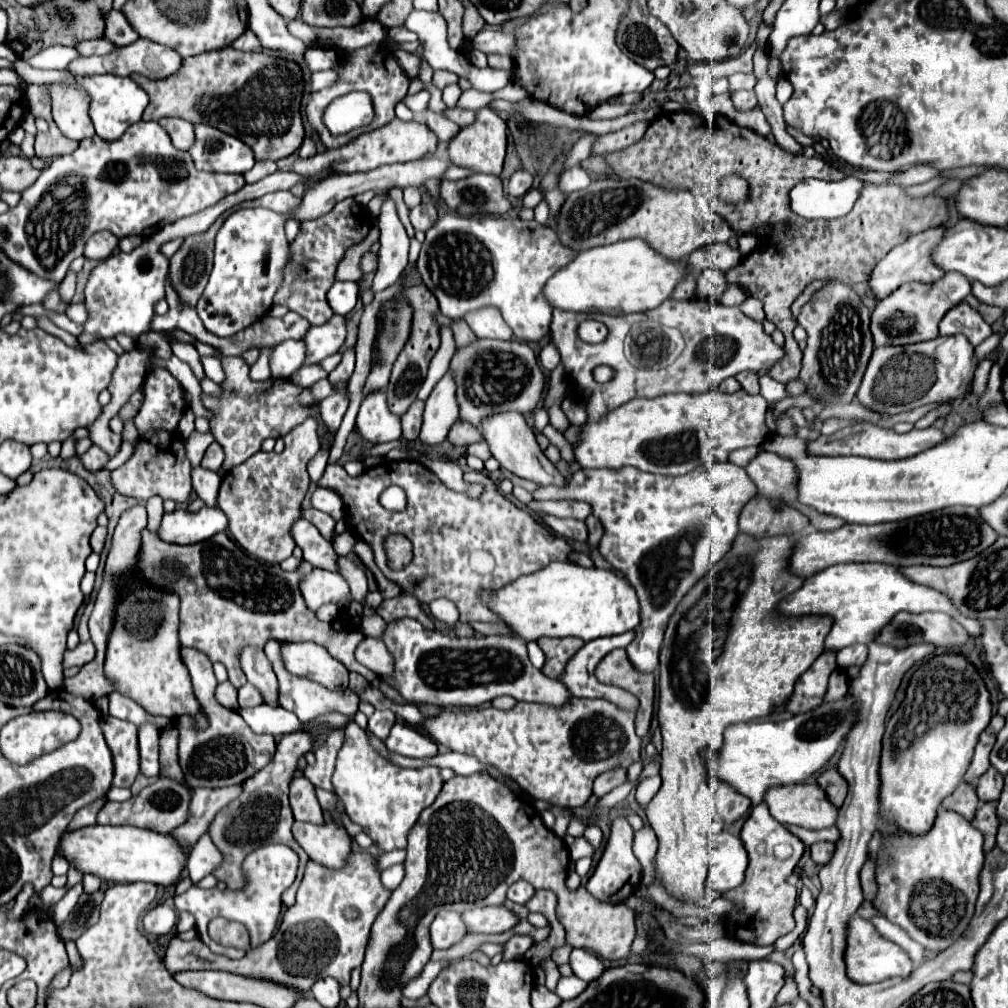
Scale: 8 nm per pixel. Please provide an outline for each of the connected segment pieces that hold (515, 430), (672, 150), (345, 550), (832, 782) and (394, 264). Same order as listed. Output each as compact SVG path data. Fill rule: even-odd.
M509 411L509 413L495 413L495 415L485 417L481 421L481 435L487 441L491 455L501 463L503 469L511 471L513 475L535 481L543 487L545 485L565 485L565 479L561 477L561 473L555 469L553 463L549 463L549 459L539 449L535 441L535 433L531 431L527 419L521 413Z
M677 111L677 113L669 113L669 115L659 115L655 121L651 121L651 125L647 127L641 141L625 147L621 151L605 153L603 159L615 171L615 175L619 179L637 177L637 179L651 181L651 183L667 187L667 189L701 187L703 195L711 201L713 209L733 227L733 231L737 231L741 235L757 233L757 237L759 237L757 249L745 257L745 263L741 261L739 265L729 269L725 273L725 277L729 283L745 287L751 293L751 297L761 299L767 319L771 323L775 323L777 329L785 335L785 357L779 363L775 363L769 371L769 375L781 383L793 381L801 371L801 357L803 355L801 355L797 341L793 339L793 329L795 329L797 321L793 319L791 305L795 303L795 299L803 293L803 289L811 281L835 279L845 285L867 283L871 279L875 265L895 245L903 243L905 239L909 239L911 235L915 235L919 231L939 227L949 221L949 207L947 207L945 197L939 197L939 195L911 197L905 193L903 185L865 185L859 193L855 209L849 215L845 215L843 219L837 219L833 223L811 223L807 219L799 219L799 215L795 215L795 213L791 213L791 209L787 209L787 195L789 195L791 187L805 177L821 177L827 181L839 181L845 177L845 173L834 165L827 164L819 157L808 158L789 155L787 151L783 151L779 145L771 143L763 135L759 135L747 127L739 127L737 123L729 121L723 115L703 115L703 113L693 113L693 111ZM727 175L739 175L749 183L749 199L745 203L723 203L719 199L719 181L725 179ZM763 227L771 227L773 231L761 233Z
M345 531L345 533L341 533L341 535L335 539L333 549L335 549L337 555L349 555L349 553L353 551L353 547L355 547L357 541L359 541L359 539L357 539L357 535L355 535L353 531Z
M827 769L823 771L819 777L817 777L817 783L819 787L823 787L823 791L827 793L827 799L835 805L835 807L841 807L843 805L843 799L847 795L847 783L845 779L837 773L837 769Z
M391 197L381 205L379 229L381 229L379 267L375 271L375 279L371 285L375 287L375 291L383 291L389 285L393 285L407 267L409 237L405 233L405 227L397 215L395 201Z

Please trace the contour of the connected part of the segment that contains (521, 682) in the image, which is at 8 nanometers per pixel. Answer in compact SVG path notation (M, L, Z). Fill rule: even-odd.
M399 619L395 623L387 625L385 637L383 637L387 649L395 657L395 677L385 679L389 685L393 685L405 699L417 701L417 703L431 703L441 709L465 709L465 707L481 707L483 703L489 703L491 699L499 695L511 695L517 701L529 701L529 703L543 703L555 709L561 709L571 703L571 691L563 687L565 683L547 679L539 669L535 669L527 659L525 641L521 637L447 637L439 631L427 631L419 621L415 619Z

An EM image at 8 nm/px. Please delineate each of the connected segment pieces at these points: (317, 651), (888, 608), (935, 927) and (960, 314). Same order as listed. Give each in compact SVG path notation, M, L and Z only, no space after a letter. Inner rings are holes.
M311 641L305 643L285 643L281 645L283 667L297 677L315 681L327 689L347 689L349 671L335 659L329 651Z
M845 563L827 567L817 575L807 577L799 591L791 593L783 603L779 603L779 611L783 611L785 615L831 615L835 623L825 639L825 649L833 651L839 651L853 643L869 645L879 637L881 629L889 625L899 611L941 611L961 623L971 637L977 637L981 633L979 621L971 621L969 617L961 615L947 595L939 593L937 589L913 583L899 571L899 567L889 563Z
M939 809L931 833L923 837L895 835L887 843L885 855L877 865L879 891L873 903L891 923L903 927L913 941L939 955L971 923L983 863L983 835L961 815Z
M965 301L955 305L953 309L949 309L945 313L945 317L939 323L941 335L955 335L955 333L963 333L967 335L967 339L973 345L983 343L989 335L993 335L993 329L989 323L985 323L985 319L979 315L979 311L975 311L973 307L969 307Z

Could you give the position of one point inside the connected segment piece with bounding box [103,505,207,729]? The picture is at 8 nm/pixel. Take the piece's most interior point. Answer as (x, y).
(143, 659)

